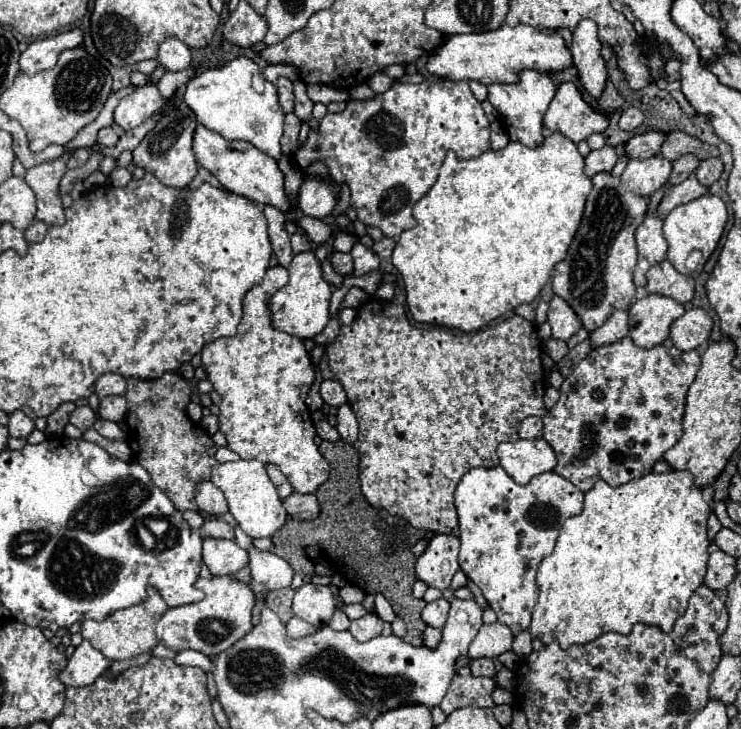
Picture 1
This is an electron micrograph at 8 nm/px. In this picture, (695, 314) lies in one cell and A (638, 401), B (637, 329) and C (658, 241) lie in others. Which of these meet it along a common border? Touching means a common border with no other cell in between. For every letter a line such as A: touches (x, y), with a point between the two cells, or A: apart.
A: touches (685, 350)
B: touches (674, 320)
C: apart

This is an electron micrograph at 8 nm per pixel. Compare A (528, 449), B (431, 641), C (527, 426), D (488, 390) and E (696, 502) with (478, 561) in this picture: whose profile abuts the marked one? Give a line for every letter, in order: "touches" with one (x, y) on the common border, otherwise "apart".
A: touches (527, 482)
B: apart
C: apart
D: touches (458, 483)
E: touches (549, 554)

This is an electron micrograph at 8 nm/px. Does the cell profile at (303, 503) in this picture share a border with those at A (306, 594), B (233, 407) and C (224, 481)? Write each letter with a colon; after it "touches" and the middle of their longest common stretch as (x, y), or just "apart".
A: apart
B: touches (304, 493)
C: touches (285, 509)

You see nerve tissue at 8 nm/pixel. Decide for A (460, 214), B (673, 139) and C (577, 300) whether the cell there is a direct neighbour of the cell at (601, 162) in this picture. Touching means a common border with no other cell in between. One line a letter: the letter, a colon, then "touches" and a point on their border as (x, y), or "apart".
A: touches (583, 169)
B: apart
C: touches (601, 172)

